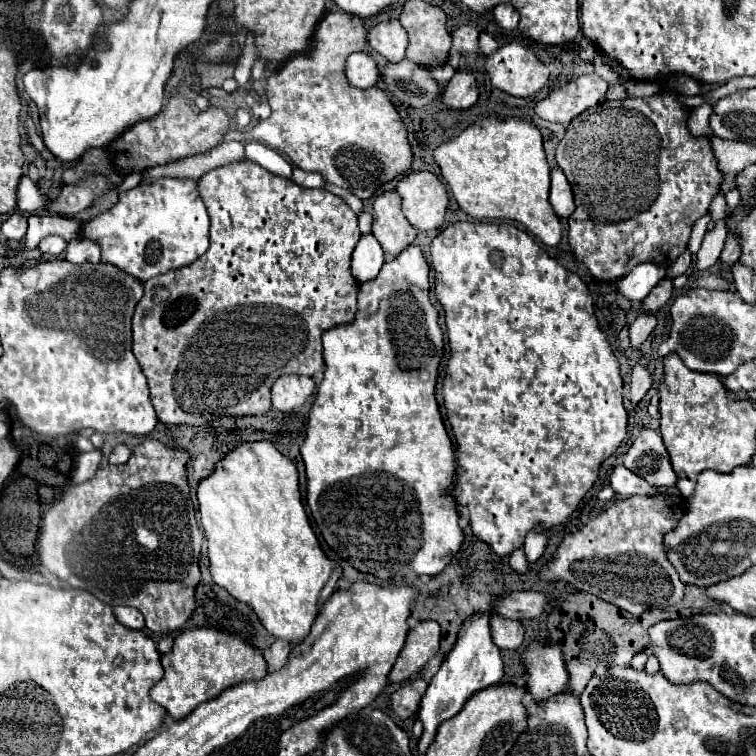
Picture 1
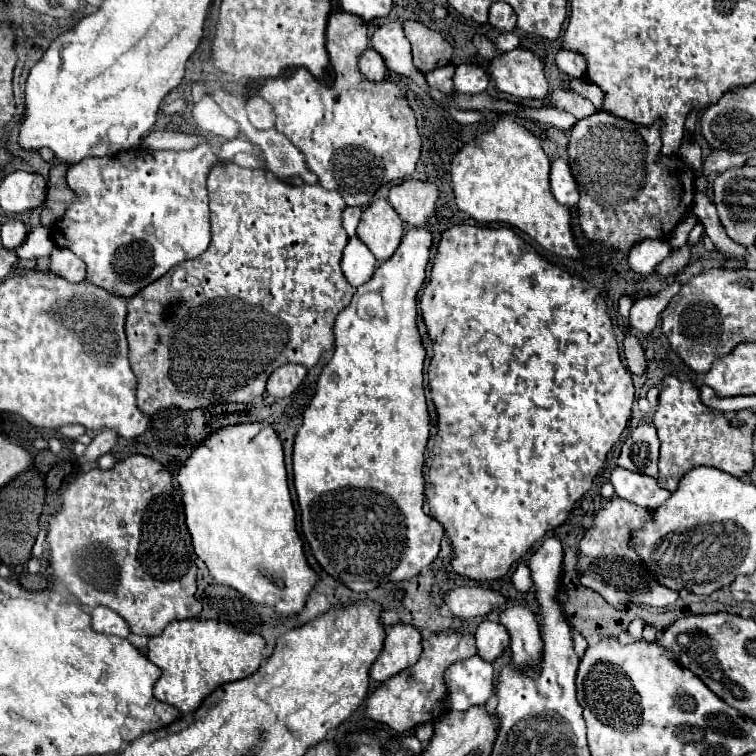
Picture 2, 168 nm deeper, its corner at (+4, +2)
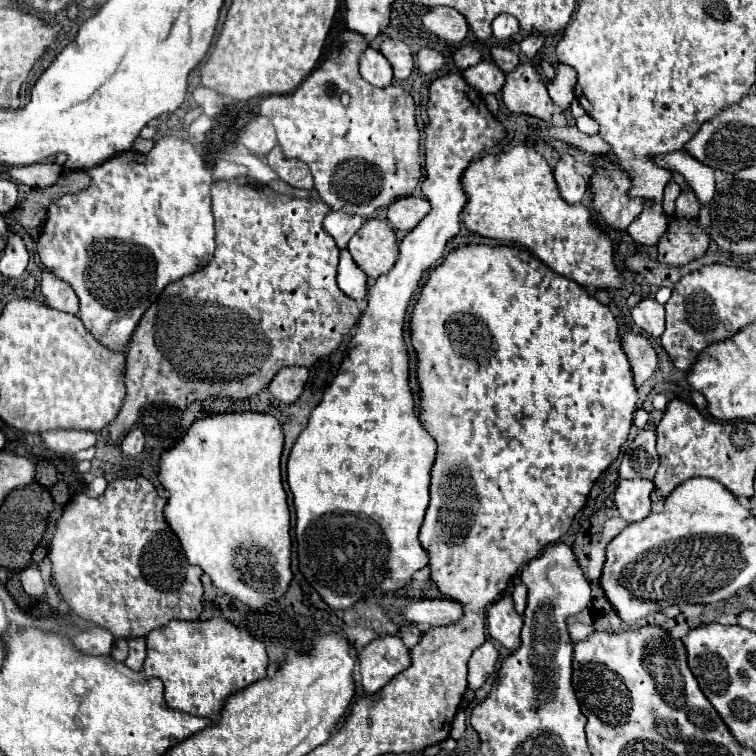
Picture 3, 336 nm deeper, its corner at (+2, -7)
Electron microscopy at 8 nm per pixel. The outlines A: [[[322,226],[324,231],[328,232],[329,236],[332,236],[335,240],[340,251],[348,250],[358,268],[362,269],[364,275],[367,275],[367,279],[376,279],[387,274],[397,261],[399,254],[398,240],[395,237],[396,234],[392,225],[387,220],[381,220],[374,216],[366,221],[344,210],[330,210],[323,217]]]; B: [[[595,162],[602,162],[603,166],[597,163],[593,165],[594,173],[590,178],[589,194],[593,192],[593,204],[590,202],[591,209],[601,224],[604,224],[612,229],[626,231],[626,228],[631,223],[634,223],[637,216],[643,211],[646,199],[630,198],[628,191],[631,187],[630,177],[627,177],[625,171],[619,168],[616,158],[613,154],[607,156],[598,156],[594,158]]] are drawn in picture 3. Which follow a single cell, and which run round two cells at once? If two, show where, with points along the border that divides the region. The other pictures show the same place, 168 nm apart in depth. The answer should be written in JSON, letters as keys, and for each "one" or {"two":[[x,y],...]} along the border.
{"A":{"two":[[366,221],[350,238],[346,249]]},"B":"one"}

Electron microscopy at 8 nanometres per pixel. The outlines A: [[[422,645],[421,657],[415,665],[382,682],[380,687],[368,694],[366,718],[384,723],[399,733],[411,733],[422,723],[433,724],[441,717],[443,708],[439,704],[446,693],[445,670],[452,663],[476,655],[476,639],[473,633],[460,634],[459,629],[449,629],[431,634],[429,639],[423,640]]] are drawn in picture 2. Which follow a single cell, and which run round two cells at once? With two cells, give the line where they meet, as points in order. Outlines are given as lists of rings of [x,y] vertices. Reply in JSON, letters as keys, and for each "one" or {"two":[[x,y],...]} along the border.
{"A":"one"}

